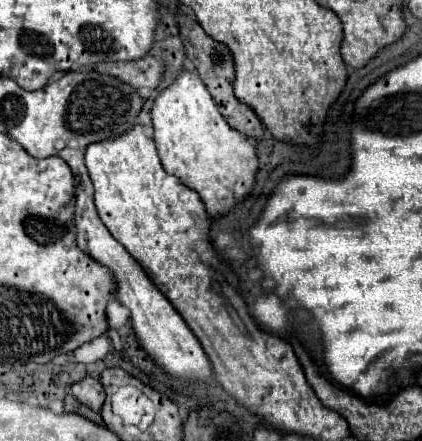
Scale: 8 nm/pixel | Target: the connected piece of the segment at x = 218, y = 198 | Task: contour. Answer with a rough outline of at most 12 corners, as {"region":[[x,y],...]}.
{"region":[[196,74],[156,98],[164,170],[214,220],[250,196],[256,148]]}

